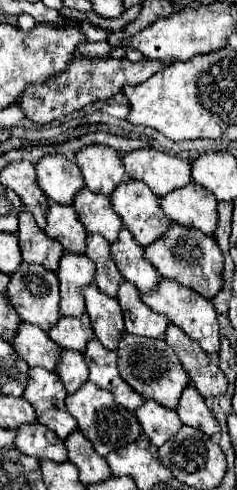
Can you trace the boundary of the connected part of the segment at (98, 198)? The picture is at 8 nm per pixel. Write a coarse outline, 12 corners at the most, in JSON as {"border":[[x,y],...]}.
{"border":[[77,192],[73,208],[87,232],[117,240],[123,224],[107,196]]}

